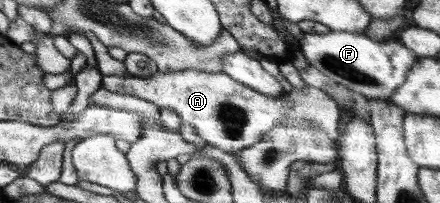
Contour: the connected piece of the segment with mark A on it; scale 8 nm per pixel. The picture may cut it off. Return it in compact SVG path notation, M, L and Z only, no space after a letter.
M186 69L176 72L156 72L151 77L140 78L128 74L123 76L104 75L102 87L118 94L132 94L156 104L159 109L170 108L178 114L182 123L194 127L196 134L208 145L226 153L238 153L240 150L254 146L266 138L275 126L284 121L310 121L319 126L336 147L340 130L340 108L325 91L307 84L304 89L284 90L285 96L272 98L260 94L252 87L233 79L231 75L220 72Z

